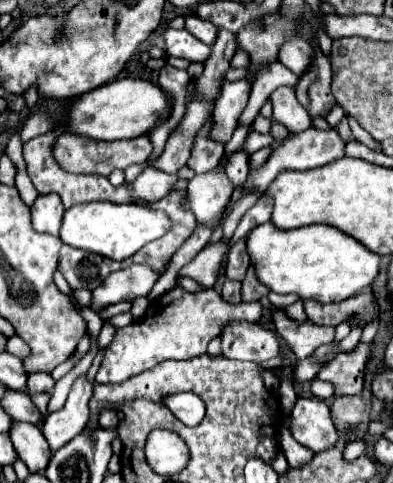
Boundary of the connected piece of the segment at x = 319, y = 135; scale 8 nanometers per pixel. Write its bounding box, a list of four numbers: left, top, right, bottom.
[222,127,346,219]

